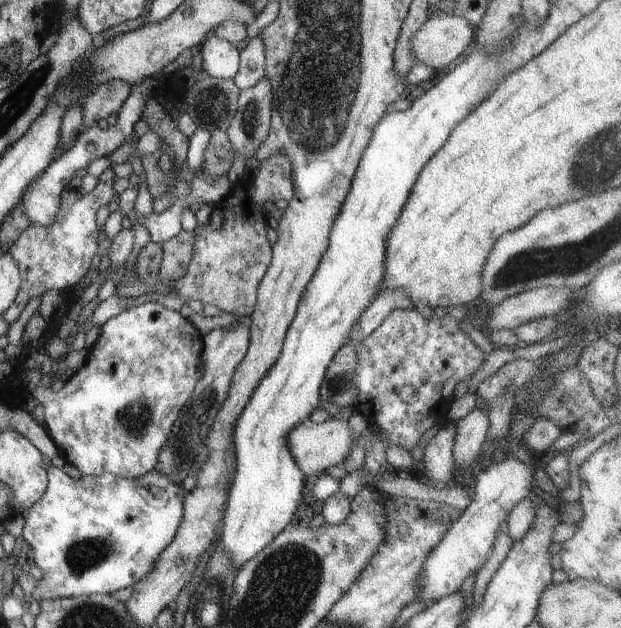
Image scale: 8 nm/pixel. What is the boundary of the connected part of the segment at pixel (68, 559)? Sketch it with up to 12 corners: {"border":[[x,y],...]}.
{"border":[[47,467],[24,535],[40,603],[155,568],[183,483]]}

